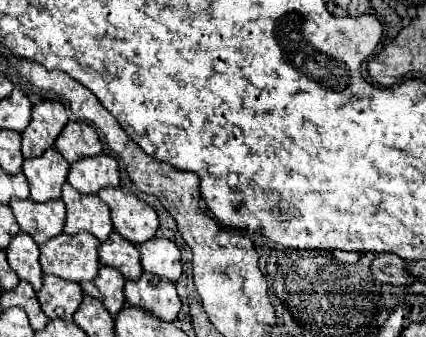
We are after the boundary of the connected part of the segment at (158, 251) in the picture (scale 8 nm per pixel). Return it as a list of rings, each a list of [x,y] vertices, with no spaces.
[[[154,236],[152,240],[140,244],[138,250],[140,250],[140,262],[144,272],[166,278],[170,282],[176,282],[180,278],[182,274],[180,250],[172,240],[164,236]]]

